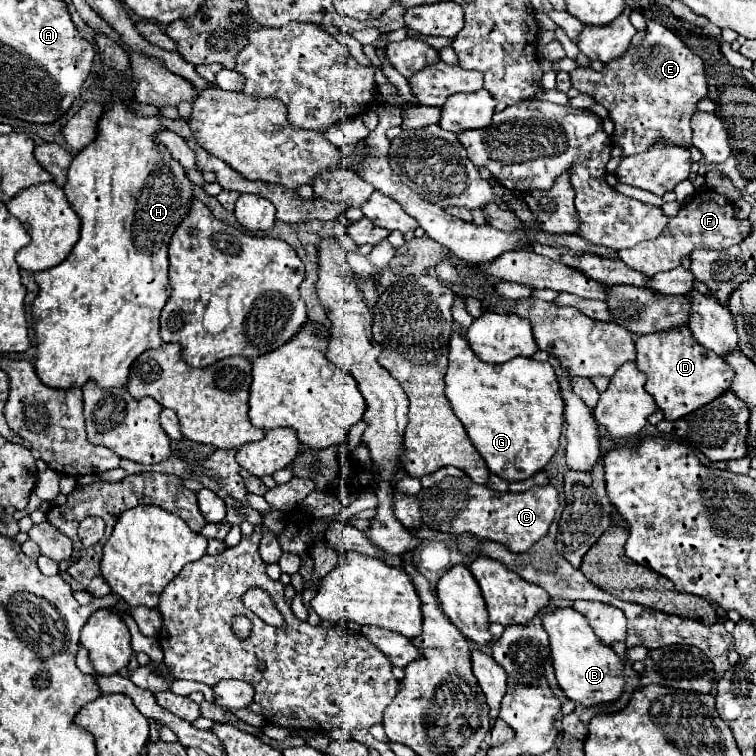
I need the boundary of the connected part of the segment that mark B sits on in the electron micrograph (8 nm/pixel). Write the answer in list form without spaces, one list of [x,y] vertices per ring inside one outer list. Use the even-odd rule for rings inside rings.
[[[572,607],[554,609],[554,613],[546,613],[542,617],[544,629],[550,637],[550,651],[554,659],[556,679],[568,699],[582,703],[586,707],[600,703],[614,703],[624,691],[624,663],[622,659],[600,639],[594,635],[592,627]]]

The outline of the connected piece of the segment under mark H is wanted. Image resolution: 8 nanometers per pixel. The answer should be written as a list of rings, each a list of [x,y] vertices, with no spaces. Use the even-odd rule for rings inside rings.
[[[120,99],[108,101],[96,141],[82,149],[68,169],[64,193],[82,219],[80,239],[60,265],[34,273],[34,281],[40,289],[32,303],[32,327],[36,337],[34,369],[38,379],[52,389],[84,387],[88,381],[94,381],[100,389],[124,387],[132,363],[146,349],[162,345],[160,311],[170,295],[168,243],[194,195],[184,167],[152,139],[152,135],[162,129],[158,117],[138,117],[128,111]]]

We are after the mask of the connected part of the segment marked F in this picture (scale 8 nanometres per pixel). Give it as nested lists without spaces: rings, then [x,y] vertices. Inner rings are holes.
[[[706,189],[700,191],[690,203],[682,205],[680,213],[668,221],[668,227],[664,229],[662,235],[658,235],[652,241],[638,243],[632,249],[620,249],[618,257],[632,269],[644,273],[646,277],[654,277],[660,271],[670,271],[680,265],[680,259],[684,255],[690,255],[696,247],[708,247],[708,249],[728,249],[732,245],[738,245],[746,235],[750,233],[750,221],[736,219],[734,217],[734,207],[732,203]]]

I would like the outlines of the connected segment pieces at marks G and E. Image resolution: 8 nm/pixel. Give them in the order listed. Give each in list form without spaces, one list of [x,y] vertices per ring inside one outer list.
[[[460,327],[454,329],[454,335],[450,339],[448,359],[450,365],[446,373],[446,397],[452,405],[452,411],[462,421],[472,445],[484,457],[488,469],[504,481],[524,481],[534,473],[542,471],[560,445],[560,433],[564,423],[564,399],[560,395],[560,385],[552,365],[534,361],[530,357],[510,359],[502,365],[484,363],[472,353],[466,337],[460,333]]]
[[[646,21],[646,35],[638,47],[606,63],[602,71],[576,67],[570,71],[570,81],[578,93],[594,97],[594,101],[608,111],[614,123],[610,141],[622,147],[624,155],[648,151],[648,147],[660,139],[688,147],[692,137],[690,119],[698,101],[708,95],[704,61],[694,55],[674,31],[656,21]]]

